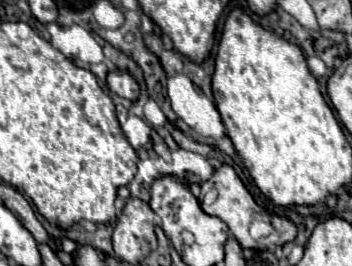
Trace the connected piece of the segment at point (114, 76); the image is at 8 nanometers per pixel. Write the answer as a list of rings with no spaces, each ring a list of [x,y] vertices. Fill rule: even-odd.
[[[118,71],[118,73],[108,73],[108,89],[114,91],[116,95],[128,99],[130,103],[138,101],[140,89],[138,83],[126,73],[126,71]]]

